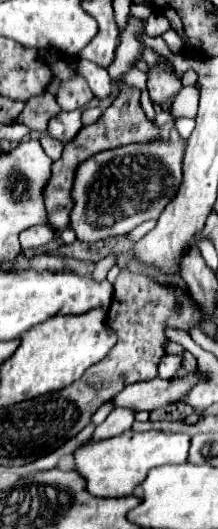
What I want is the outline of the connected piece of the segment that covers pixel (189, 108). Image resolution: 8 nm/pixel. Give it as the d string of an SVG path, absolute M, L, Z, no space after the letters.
M182 87L180 93L174 97L170 113L174 119L178 117L196 117L198 111L198 89L194 87Z

